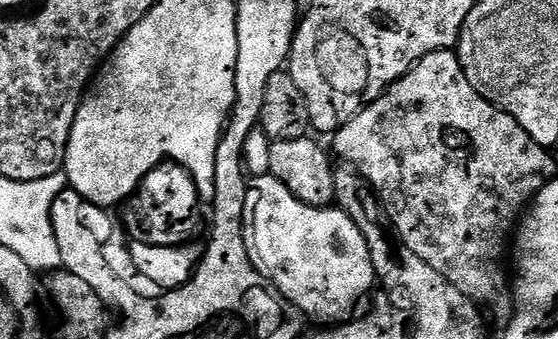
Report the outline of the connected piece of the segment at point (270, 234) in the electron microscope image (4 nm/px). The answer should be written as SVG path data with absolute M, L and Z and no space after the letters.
M269 173L250 180L243 210L243 240L249 261L264 280L269 281L288 304L291 302L297 310L315 319L331 319L345 313L343 316L346 316L356 306L354 303L370 289L375 275L365 239L345 212L335 205L314 207L301 201L281 180Z

